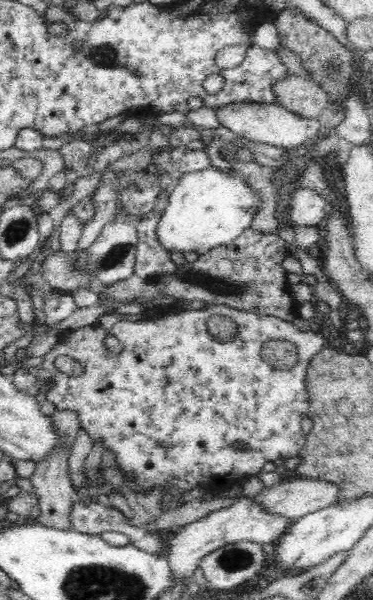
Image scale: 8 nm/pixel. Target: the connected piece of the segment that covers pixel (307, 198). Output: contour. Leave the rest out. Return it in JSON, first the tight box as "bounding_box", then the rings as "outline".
{"bounding_box":[288,188,328,226],"outline":[[[308,188],[297,189],[292,194],[288,210],[291,226],[322,226],[327,218],[328,201],[320,193]]]}

